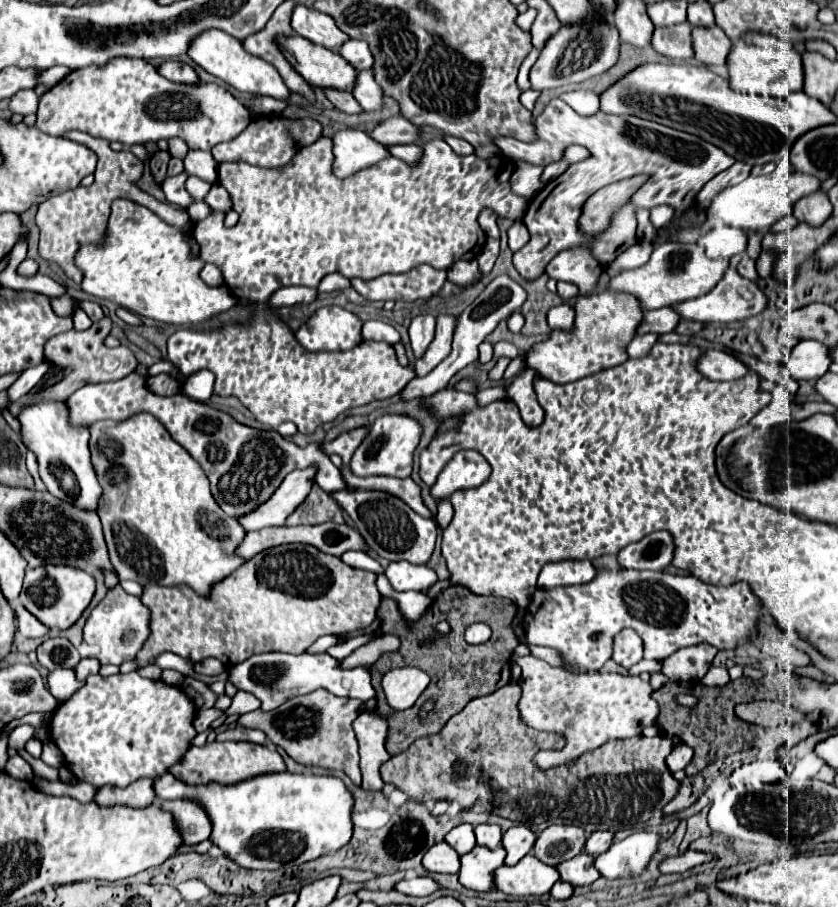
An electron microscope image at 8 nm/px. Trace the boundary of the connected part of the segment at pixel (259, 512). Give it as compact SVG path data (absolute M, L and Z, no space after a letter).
M313 467L291 471L291 475L287 475L283 479L283 483L277 487L277 491L271 495L271 499L267 499L267 503L261 503L253 511L237 517L239 525L245 531L285 525L285 519L309 495L311 485L313 485L313 477L315 477Z

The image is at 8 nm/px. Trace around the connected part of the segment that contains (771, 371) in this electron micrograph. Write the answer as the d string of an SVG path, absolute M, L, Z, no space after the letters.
M759 361L757 367L755 367L755 371L757 371L761 377L765 377L765 379L769 379L769 381L773 381L773 383L785 385L785 389L787 389L791 395L795 395L797 389L799 389L797 381L791 379L789 371L787 371L783 365L771 365L771 363L761 363L761 361Z

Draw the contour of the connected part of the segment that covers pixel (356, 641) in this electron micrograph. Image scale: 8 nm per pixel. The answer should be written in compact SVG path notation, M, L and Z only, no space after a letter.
M373 633L369 635L360 635L358 637L348 640L346 643L334 647L330 647L326 652L332 657L342 661L349 656L355 649L369 642L369 639L373 637Z

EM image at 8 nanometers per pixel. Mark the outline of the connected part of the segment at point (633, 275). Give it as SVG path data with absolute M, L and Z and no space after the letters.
M663 243L663 245L655 247L651 259L643 267L615 275L609 283L609 287L617 289L617 291L633 293L641 301L641 307L645 311L661 309L661 307L677 305L687 299L705 295L707 291L711 291L711 287L715 287L715 283L719 283L719 279L723 279L727 267L729 267L727 259L709 259L705 255L705 247L701 243L687 243L687 245Z

